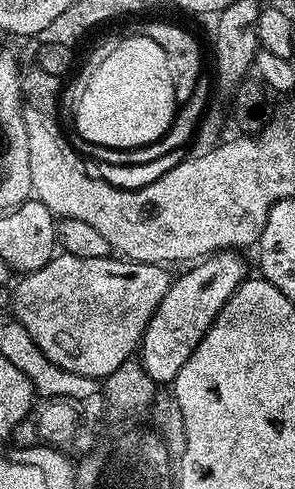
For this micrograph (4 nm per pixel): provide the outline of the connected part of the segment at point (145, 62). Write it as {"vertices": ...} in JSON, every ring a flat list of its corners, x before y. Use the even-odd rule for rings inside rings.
{"vertices":[[126,41,126,45,94,73,94,81,90,81,90,89,86,89,86,97,82,97,82,109,78,109,78,118,72,125,78,129,81,140,104,145,110,151,137,151,168,131,175,112,172,71,164,50,157,44,150,45,150,41]]}

